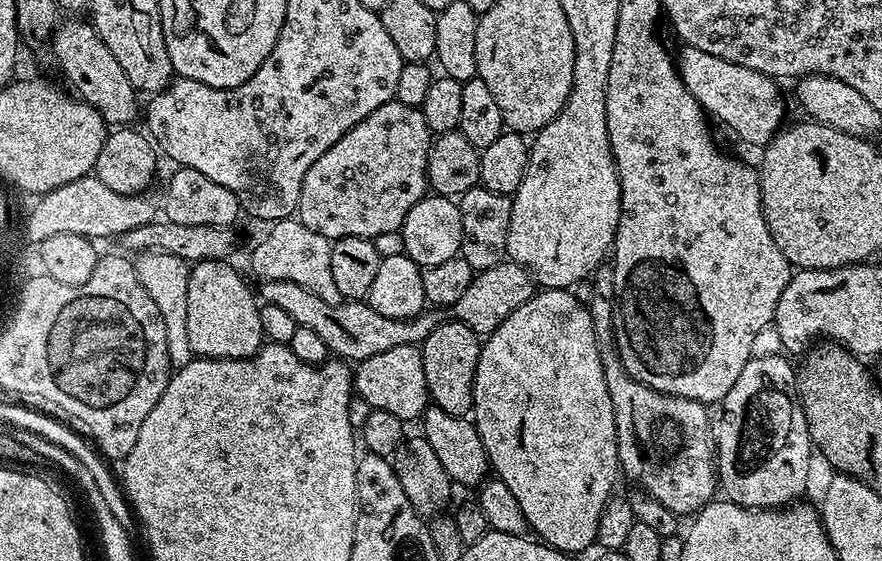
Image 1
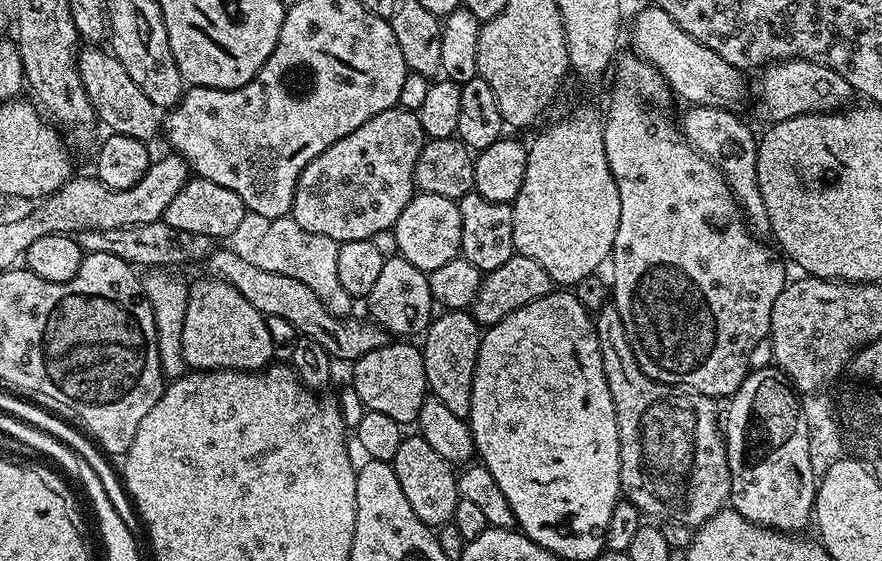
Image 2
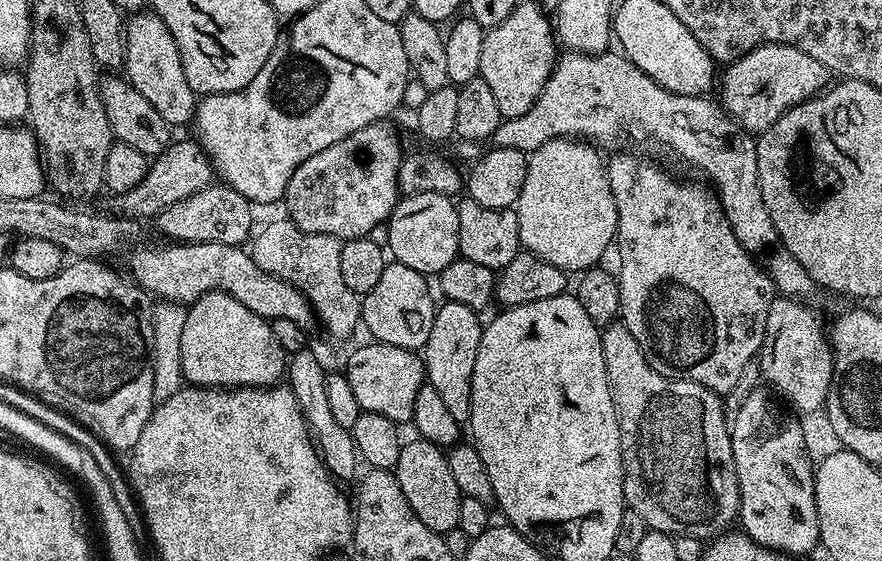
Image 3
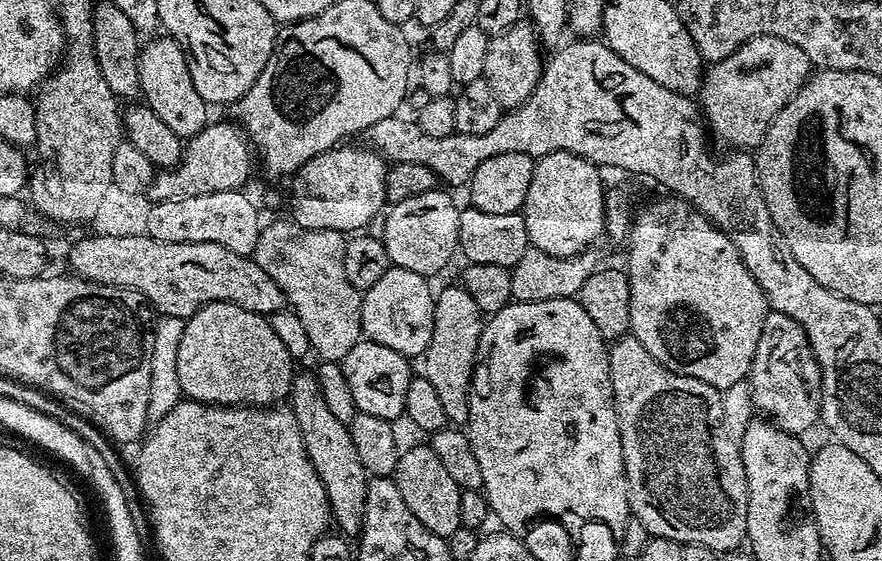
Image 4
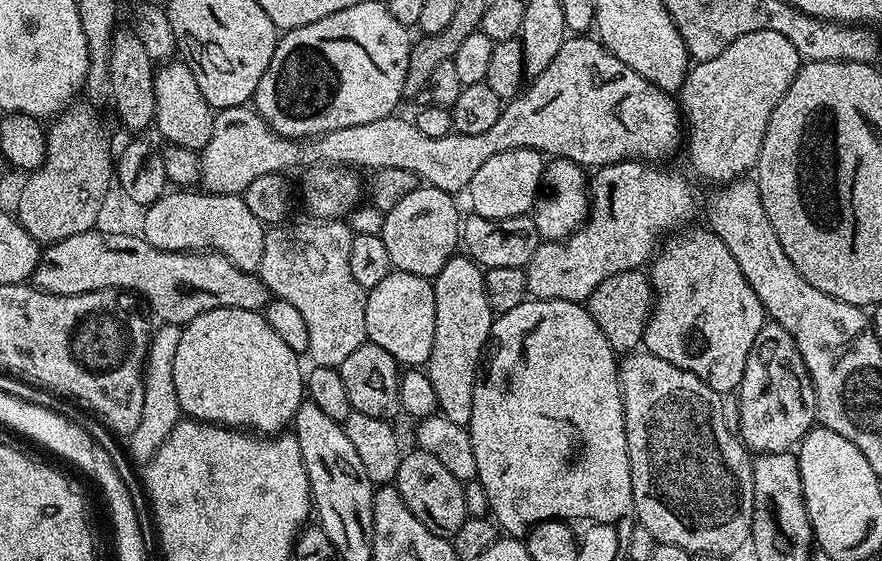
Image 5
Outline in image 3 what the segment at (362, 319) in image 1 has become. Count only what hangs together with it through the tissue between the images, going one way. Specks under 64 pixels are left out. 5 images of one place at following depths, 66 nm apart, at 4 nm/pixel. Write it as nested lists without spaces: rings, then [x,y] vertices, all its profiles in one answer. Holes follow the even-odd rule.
[[[168,242],[165,245],[165,248],[144,248],[132,256],[131,279],[153,297],[187,306],[207,292],[225,292],[230,298],[238,298],[246,310],[254,310],[254,314],[269,322],[286,318],[305,330],[317,327],[310,301],[290,282],[266,274],[254,262],[251,251],[234,244]]]

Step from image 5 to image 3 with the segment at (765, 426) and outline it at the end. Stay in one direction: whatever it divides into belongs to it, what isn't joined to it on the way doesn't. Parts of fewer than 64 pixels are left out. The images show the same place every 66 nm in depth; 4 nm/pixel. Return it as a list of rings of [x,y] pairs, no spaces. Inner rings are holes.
[[[796,298],[773,299],[770,314],[766,318],[764,341],[758,353],[758,365],[760,364],[765,382],[769,384],[767,387],[785,405],[788,403],[787,407],[796,414],[819,413],[823,409],[832,381],[834,363],[832,345],[826,335],[826,324],[820,321],[820,316],[814,309],[807,308],[804,304],[807,303]]]

